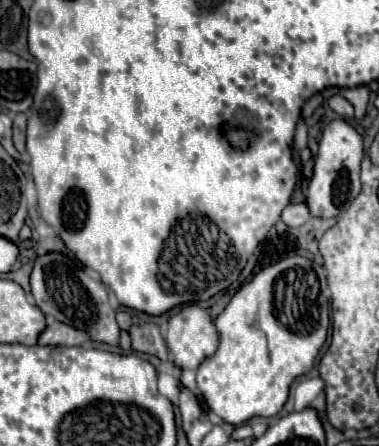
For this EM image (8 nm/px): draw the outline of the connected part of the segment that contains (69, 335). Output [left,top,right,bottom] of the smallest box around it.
[39,322,89,346]

